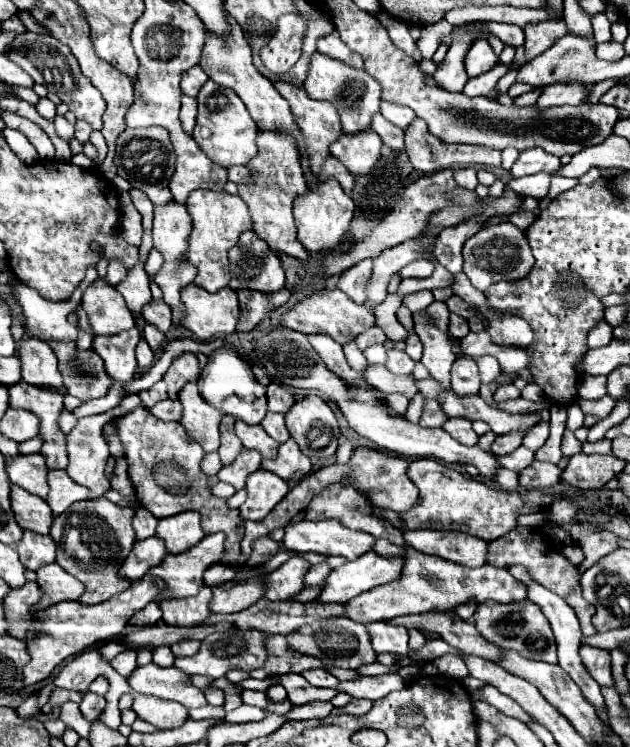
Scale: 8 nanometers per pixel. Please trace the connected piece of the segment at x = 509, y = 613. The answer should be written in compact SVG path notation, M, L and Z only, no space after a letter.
M529 600L509 602L509 604L483 602L483 606L477 606L477 610L475 610L473 624L485 640L489 640L491 644L495 644L499 648L519 650L525 658L535 658L535 660L543 660L549 664L557 664L555 638L551 634L549 622L543 616L543 612L539 610L539 606L535 606Z

